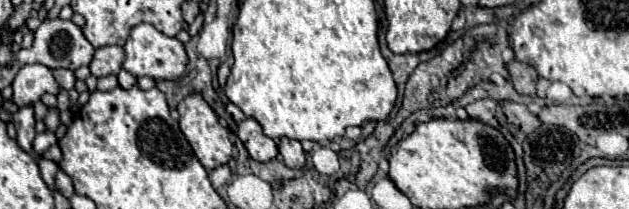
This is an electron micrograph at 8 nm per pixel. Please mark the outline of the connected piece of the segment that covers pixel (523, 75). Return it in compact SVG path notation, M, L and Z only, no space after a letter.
M512 61L512 63L508 63L508 75L510 75L510 81L518 93L536 95L538 73L530 65L520 63L520 61Z

